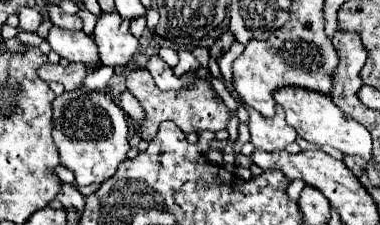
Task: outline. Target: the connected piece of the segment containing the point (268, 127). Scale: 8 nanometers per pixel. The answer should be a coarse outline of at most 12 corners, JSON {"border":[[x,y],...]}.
{"border":[[277,105],[267,119],[249,111],[251,143],[257,149],[285,149],[297,133]]}

